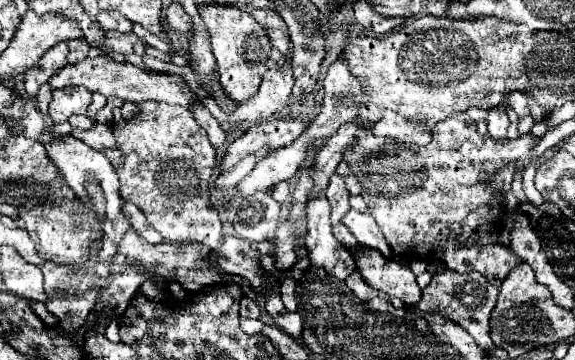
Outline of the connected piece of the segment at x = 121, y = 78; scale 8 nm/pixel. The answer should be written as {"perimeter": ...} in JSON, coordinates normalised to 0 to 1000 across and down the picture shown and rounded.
{"perimeter":[[[170,156],[170,161],[146,161],[132,178],[115,178],[111,189],[104,189],[97,206],[87,211],[83,233],[90,244],[115,244],[115,239],[146,239],[160,256],[174,256],[184,272],[191,267],[205,267],[212,278],[233,283],[237,294],[243,294],[247,283],[257,278],[271,278],[271,283],[292,283],[292,289],[310,289],[310,294],[323,294],[330,300],[330,289],[337,278],[344,278],[344,267],[320,233],[320,222],[313,211],[303,206],[278,206],[278,200],[264,200],[264,194],[247,194],[237,189],[223,172],[205,178],[195,161],[184,156]]]}

